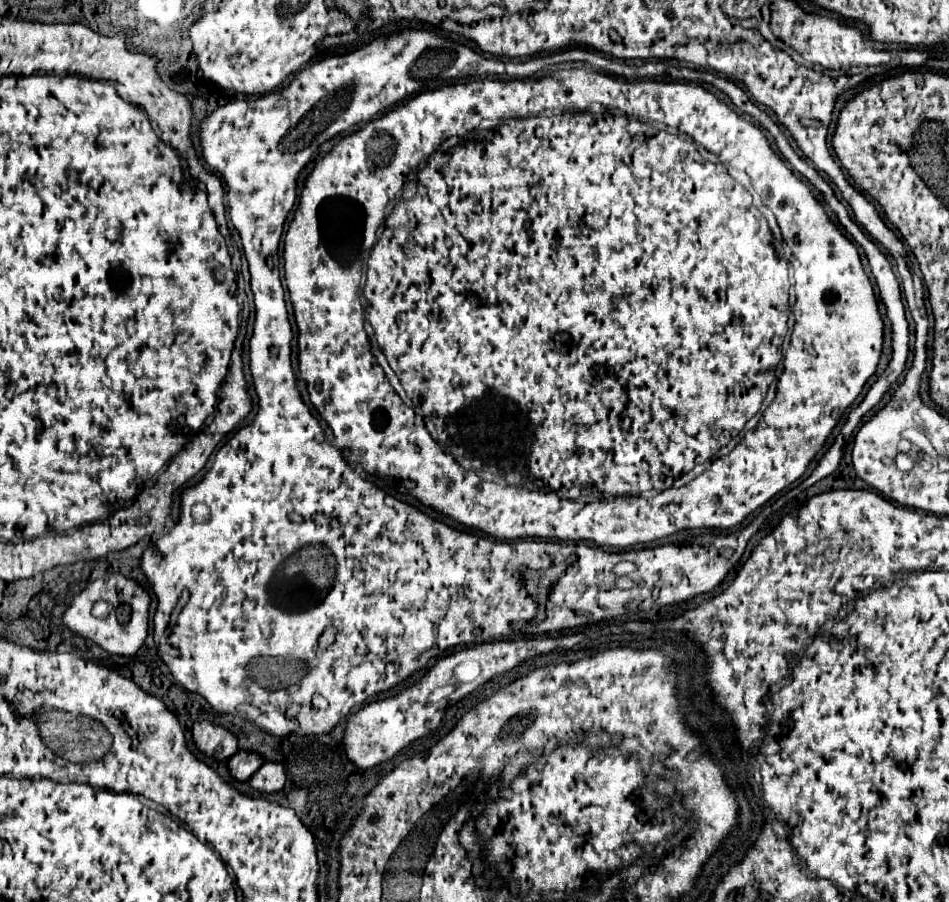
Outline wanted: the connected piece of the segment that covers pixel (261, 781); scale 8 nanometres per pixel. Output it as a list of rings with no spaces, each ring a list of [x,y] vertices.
[[[264,762],[262,768],[248,782],[250,782],[252,790],[262,792],[262,794],[272,794],[272,792],[280,792],[284,788],[286,774],[280,764]]]

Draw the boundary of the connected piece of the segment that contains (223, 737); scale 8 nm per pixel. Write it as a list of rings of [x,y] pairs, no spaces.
[[[196,722],[192,728],[192,736],[194,736],[196,748],[202,754],[216,756],[216,752],[220,750],[220,762],[226,762],[230,756],[238,752],[236,738],[228,730],[214,726],[210,722]]]

